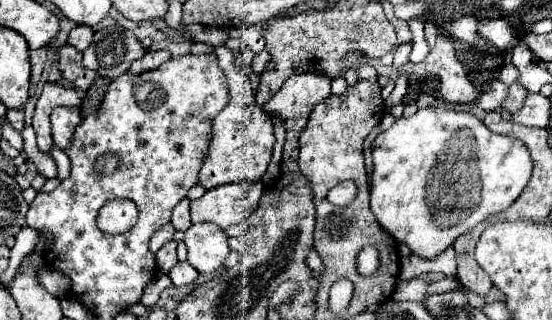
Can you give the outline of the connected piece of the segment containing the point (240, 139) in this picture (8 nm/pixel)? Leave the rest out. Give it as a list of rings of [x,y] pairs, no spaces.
[[[228,47],[216,49],[218,63],[224,69],[228,77],[230,87],[230,101],[228,105],[214,117],[214,129],[212,129],[212,141],[206,153],[206,159],[200,169],[200,185],[204,189],[212,189],[226,183],[236,181],[260,181],[266,173],[266,167],[272,157],[272,147],[276,143],[274,137],[274,125],[270,117],[254,103],[254,89],[250,85],[250,79],[246,75],[234,73],[234,55]]]

